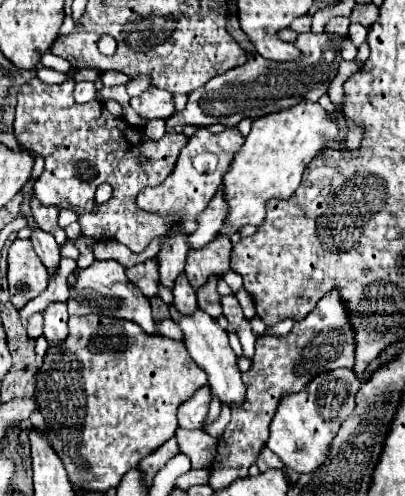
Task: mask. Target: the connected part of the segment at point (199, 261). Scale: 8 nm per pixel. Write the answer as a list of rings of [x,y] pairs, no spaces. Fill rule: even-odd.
[[[224,235],[224,239],[214,239],[200,251],[190,251],[184,271],[188,283],[194,289],[200,289],[212,275],[222,277],[226,271],[230,271],[230,251],[232,243],[228,235]]]

